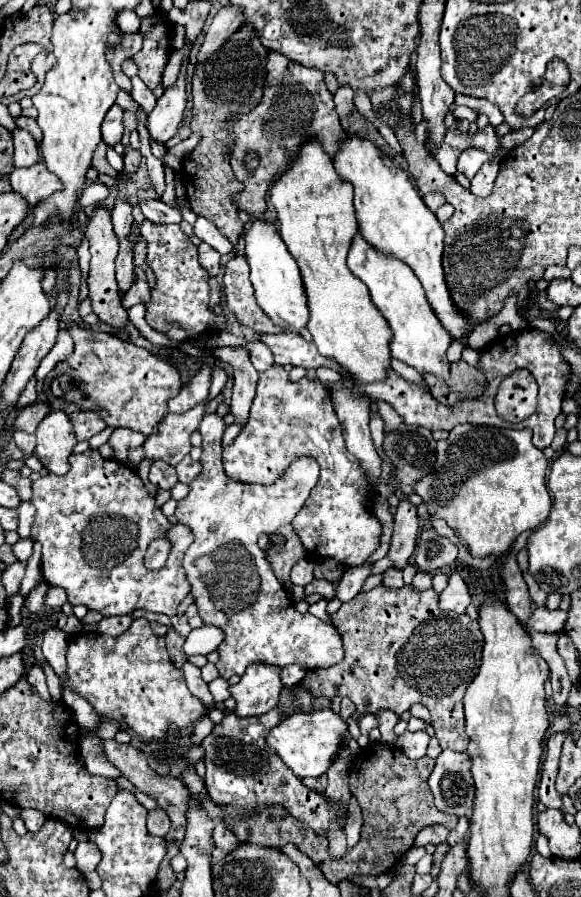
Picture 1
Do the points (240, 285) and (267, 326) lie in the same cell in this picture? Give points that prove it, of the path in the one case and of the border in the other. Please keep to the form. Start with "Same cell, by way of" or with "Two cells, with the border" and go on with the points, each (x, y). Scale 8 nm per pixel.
Same cell, by way of (260, 319)

